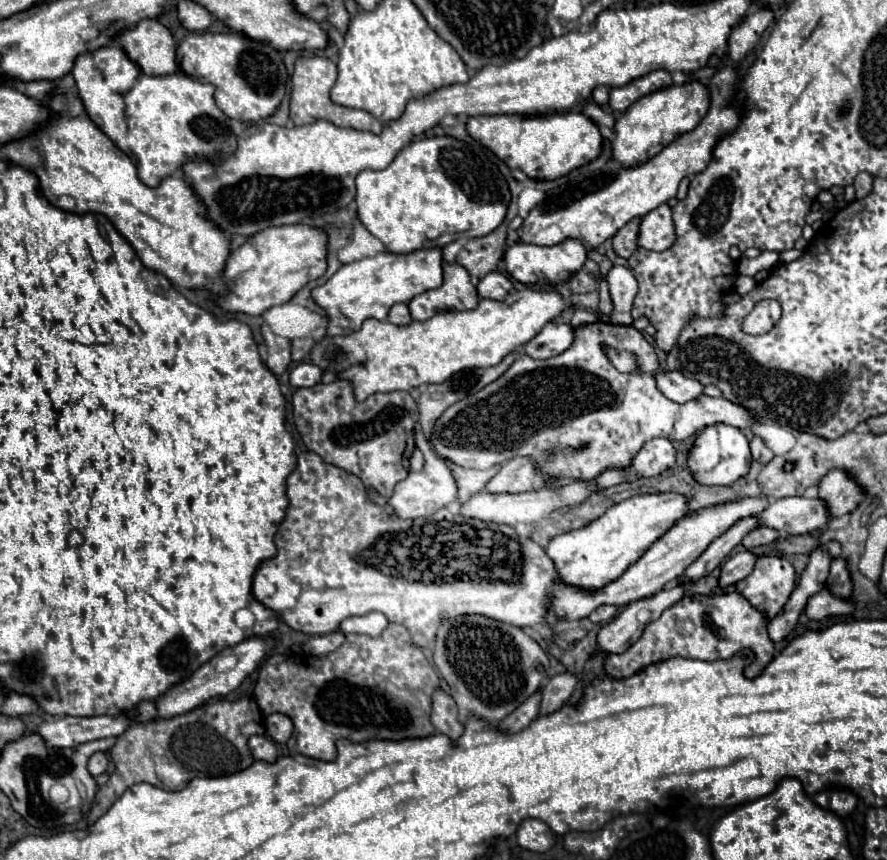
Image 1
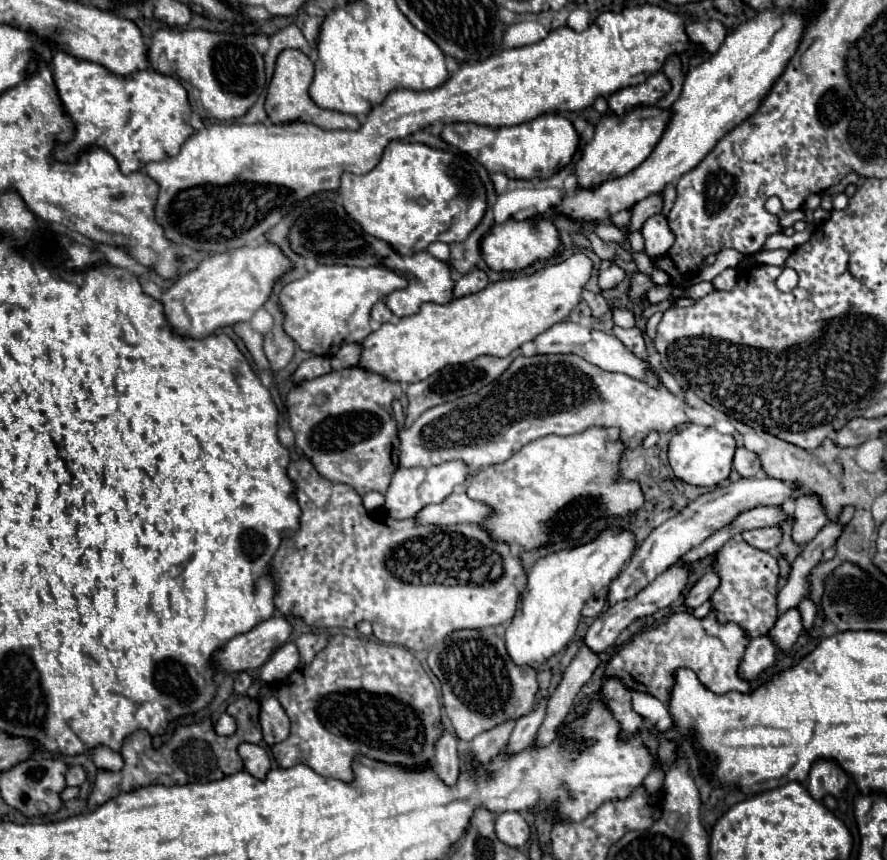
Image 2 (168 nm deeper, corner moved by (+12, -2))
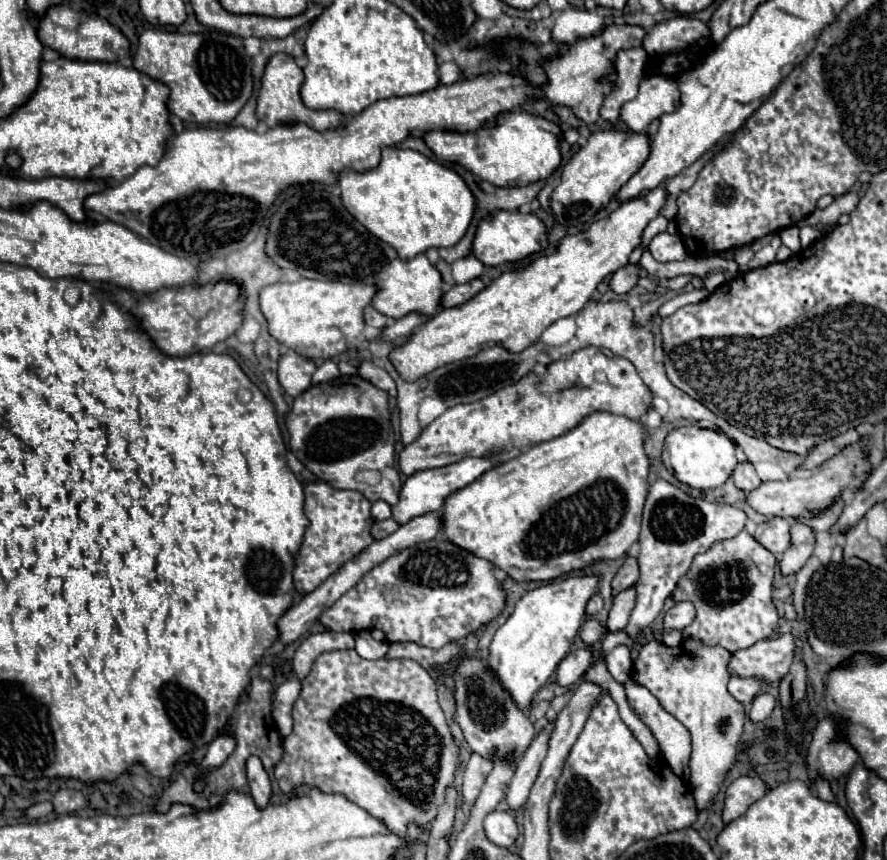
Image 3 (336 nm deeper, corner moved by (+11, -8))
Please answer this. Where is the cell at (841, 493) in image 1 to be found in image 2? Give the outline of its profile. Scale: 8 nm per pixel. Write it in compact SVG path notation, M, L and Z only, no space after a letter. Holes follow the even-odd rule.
M802 495L796 499L796 511L792 515L792 539L796 543L810 543L816 533L828 523L828 517L816 495Z

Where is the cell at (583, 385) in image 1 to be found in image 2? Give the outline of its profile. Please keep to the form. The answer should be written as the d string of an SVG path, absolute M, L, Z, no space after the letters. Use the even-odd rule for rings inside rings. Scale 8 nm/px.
M534 355L516 357L508 371L496 381L482 387L482 391L460 397L450 403L436 405L424 411L412 425L412 429L400 431L400 467L430 467L444 461L462 459L468 467L484 467L504 463L526 443L544 435L574 435L588 427L620 427L622 441L634 449L652 431L670 431L688 421L684 413L684 399L666 389L652 389L648 383L630 379L622 373L602 371L592 363L586 363L578 355Z

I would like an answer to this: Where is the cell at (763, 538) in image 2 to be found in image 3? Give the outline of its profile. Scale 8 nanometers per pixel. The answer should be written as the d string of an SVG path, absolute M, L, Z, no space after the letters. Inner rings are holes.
M773 517L773 519L757 525L753 531L753 537L767 551L771 551L775 557L779 557L789 545L789 523L781 517Z

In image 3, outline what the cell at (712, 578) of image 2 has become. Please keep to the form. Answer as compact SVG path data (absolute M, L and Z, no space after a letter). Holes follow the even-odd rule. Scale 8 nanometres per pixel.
M681 601L665 613L665 629L685 629L695 619L695 605L691 601Z

